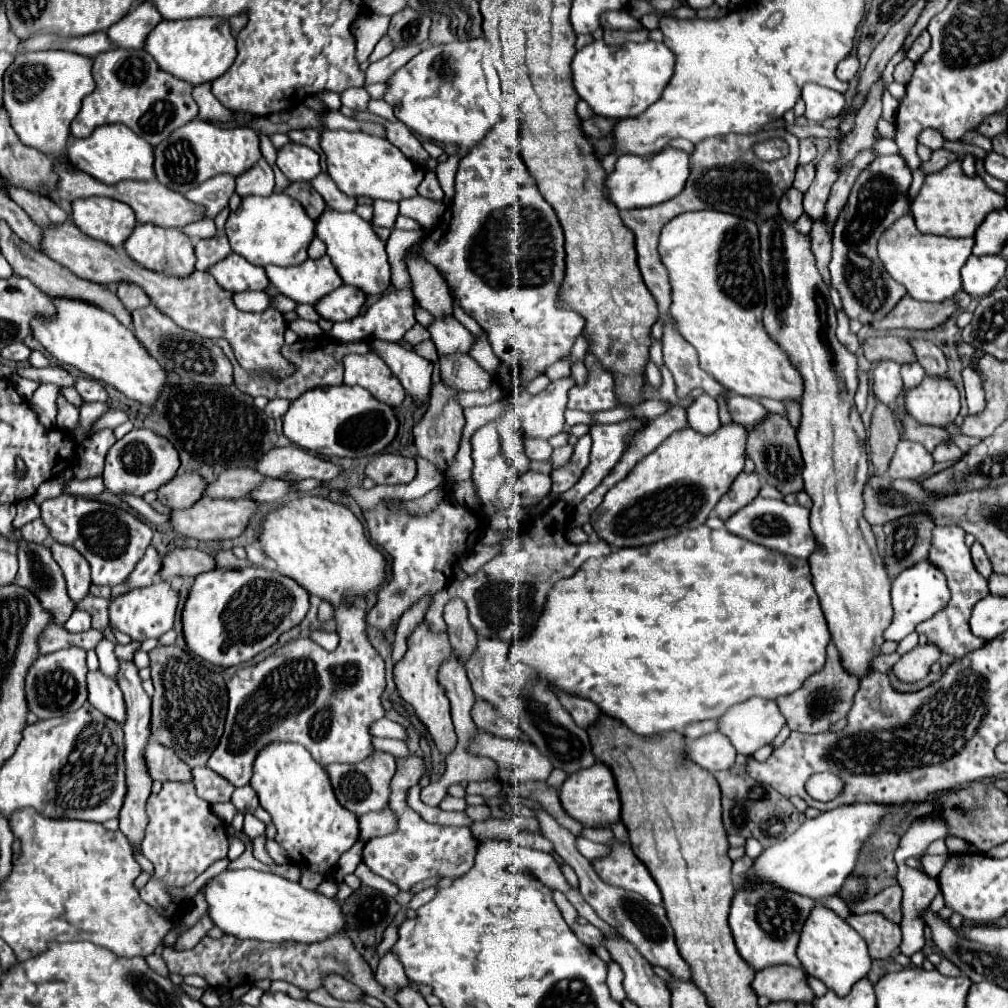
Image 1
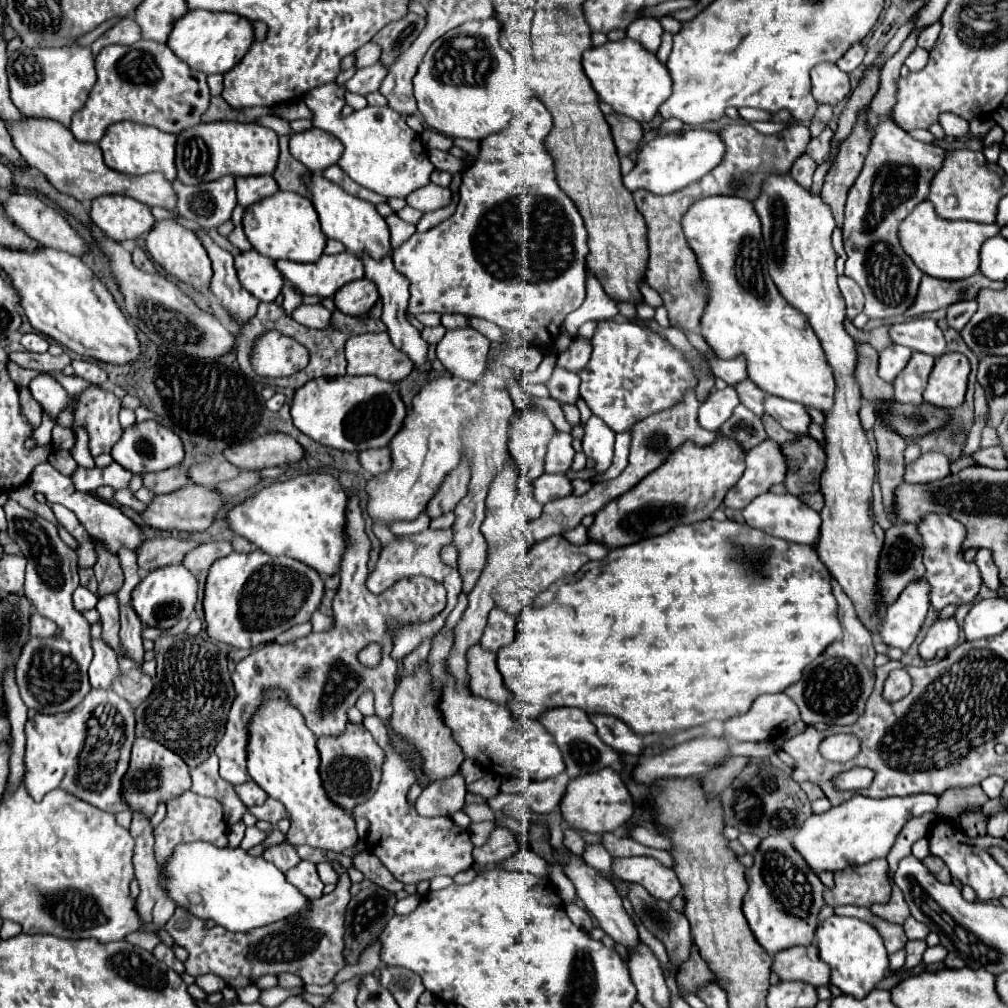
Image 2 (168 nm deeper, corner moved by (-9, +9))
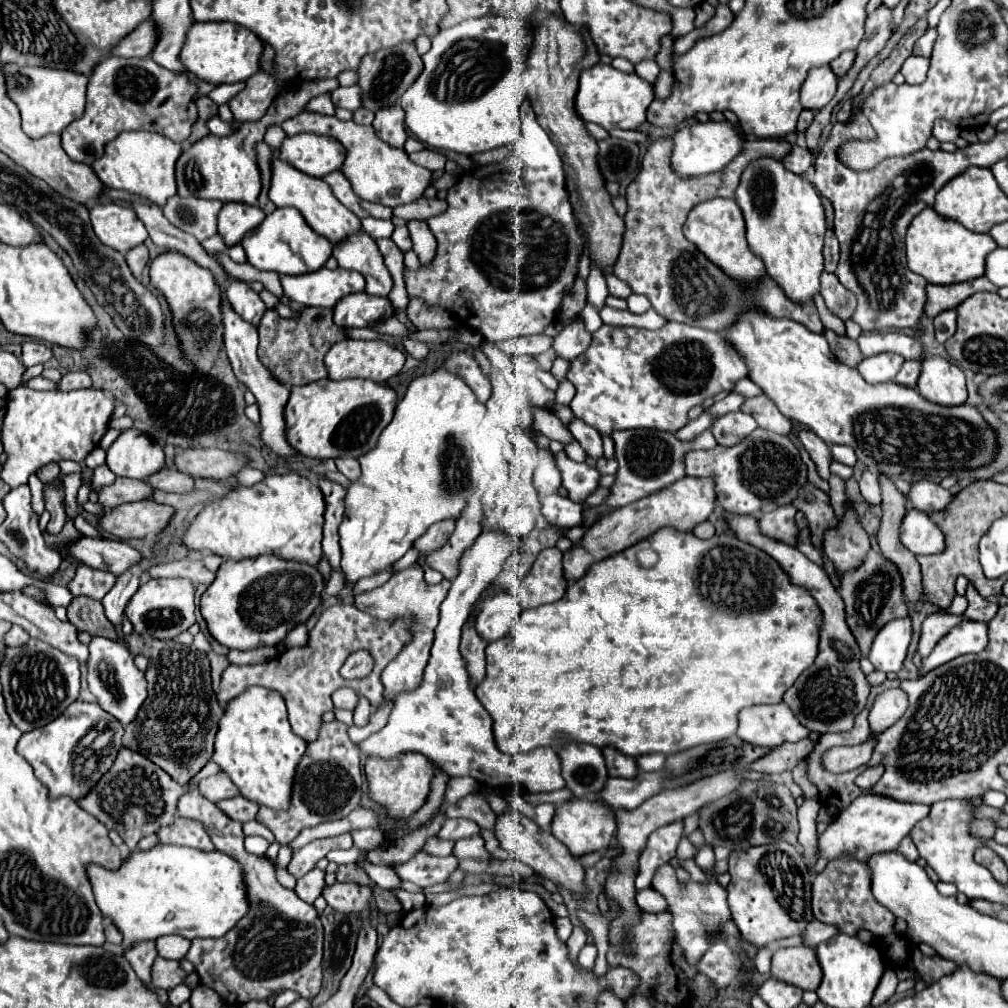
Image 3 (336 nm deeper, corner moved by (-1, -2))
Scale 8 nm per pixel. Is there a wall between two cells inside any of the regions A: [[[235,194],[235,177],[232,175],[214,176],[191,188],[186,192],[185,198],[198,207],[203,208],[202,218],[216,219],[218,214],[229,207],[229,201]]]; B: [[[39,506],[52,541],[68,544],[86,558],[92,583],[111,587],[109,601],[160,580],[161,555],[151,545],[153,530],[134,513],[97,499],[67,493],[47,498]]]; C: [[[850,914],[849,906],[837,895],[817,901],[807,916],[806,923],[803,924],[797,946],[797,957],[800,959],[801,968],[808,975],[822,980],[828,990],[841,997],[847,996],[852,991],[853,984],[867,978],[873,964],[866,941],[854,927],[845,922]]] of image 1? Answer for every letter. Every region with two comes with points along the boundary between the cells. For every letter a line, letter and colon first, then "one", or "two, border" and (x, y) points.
A: one
B: two, border (150, 544), (129, 573), (127, 580), (111, 587)
C: two, border (822, 901), (824, 905), (835, 911), (844, 920)

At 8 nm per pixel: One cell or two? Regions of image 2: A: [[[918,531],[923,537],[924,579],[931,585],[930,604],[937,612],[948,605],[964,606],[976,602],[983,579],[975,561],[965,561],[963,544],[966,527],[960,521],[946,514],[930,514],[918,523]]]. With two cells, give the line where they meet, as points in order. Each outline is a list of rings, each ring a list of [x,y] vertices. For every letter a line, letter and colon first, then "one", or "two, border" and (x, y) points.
A: one

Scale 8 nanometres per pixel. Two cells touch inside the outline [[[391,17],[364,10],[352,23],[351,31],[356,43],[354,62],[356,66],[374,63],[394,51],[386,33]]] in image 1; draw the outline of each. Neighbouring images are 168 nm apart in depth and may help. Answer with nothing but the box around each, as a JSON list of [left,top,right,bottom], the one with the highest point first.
[[351,10,391,66],[367,35,394,64]]

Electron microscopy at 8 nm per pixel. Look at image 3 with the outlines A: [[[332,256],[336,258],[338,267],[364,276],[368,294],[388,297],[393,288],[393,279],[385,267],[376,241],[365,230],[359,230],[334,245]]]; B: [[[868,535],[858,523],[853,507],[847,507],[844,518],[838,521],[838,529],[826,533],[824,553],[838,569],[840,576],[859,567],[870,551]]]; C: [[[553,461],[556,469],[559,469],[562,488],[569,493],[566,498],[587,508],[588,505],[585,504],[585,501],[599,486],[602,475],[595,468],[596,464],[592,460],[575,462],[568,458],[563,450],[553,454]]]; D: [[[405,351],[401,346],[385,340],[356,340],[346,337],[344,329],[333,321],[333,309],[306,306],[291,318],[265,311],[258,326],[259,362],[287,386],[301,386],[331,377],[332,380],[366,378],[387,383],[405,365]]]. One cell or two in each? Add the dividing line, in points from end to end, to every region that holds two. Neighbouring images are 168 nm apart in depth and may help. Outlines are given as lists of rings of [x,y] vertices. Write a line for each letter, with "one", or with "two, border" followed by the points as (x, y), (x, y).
A: one
B: one
C: one
D: two, border (346, 338), (336, 340), (328, 348), (322, 359), (328, 376)

